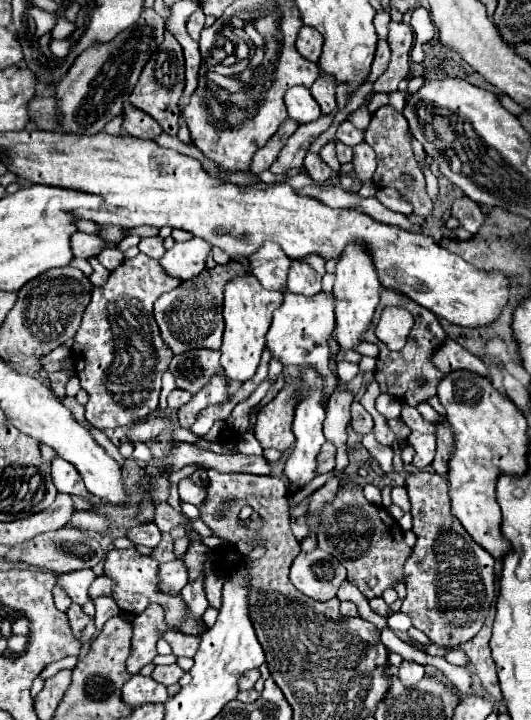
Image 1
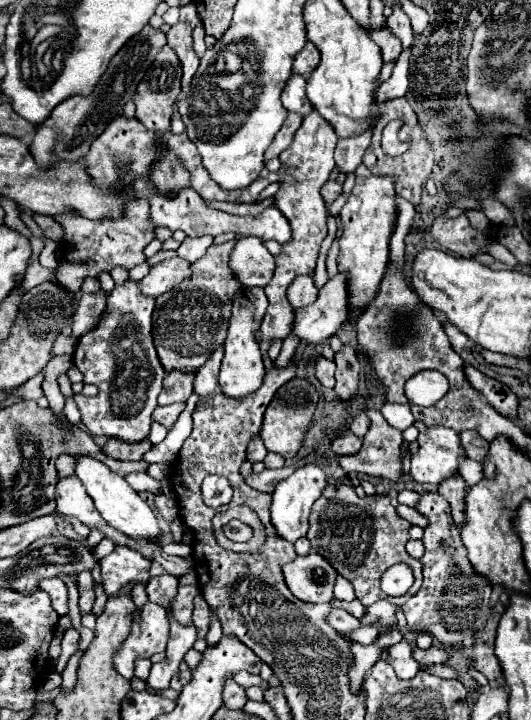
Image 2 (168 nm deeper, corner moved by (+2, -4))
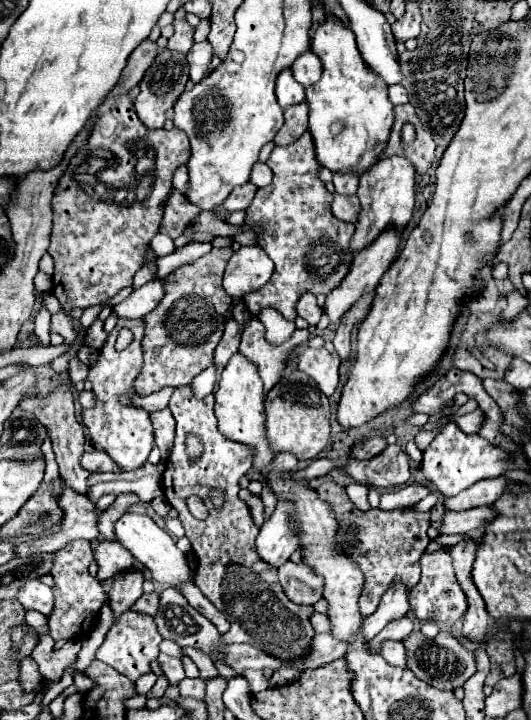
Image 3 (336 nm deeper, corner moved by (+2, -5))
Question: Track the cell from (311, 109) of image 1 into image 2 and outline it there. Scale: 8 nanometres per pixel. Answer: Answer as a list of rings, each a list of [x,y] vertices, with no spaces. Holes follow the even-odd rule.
[[[294,76],[294,80],[286,84],[282,92],[282,104],[288,112],[298,114],[298,116],[308,116],[308,112],[312,112],[312,104],[306,96],[304,76]]]

